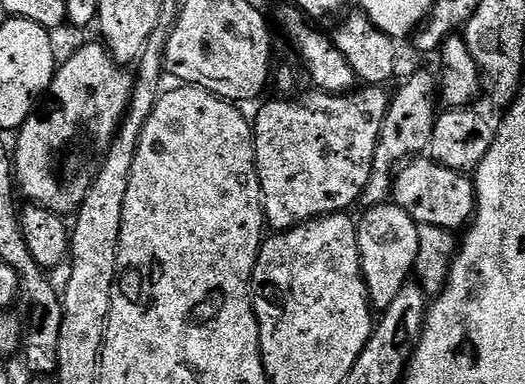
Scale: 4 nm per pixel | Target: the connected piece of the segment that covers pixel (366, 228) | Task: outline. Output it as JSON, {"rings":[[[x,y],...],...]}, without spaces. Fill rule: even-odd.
{"rings":[[[375,205],[357,221],[359,231],[359,254],[367,294],[372,306],[382,311],[408,288],[417,263],[417,231],[419,224],[400,205]]]}

